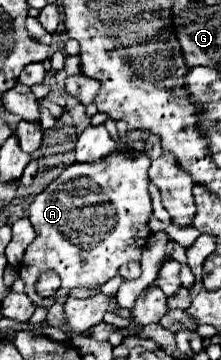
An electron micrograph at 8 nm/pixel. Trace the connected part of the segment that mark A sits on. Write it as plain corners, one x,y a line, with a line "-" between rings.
117,145
107,157
95,163
71,163
63,167
61,175
49,183
39,195
35,195
29,207
29,221
35,227
35,241
27,247
25,257
19,265
19,277
25,281
25,293
35,305
47,307
47,299
37,293
37,279
45,271
55,271
61,277
61,287
55,291
53,301
65,301
69,289
73,287
95,287
111,279
117,269
127,261
139,261
141,249
145,247
151,231
147,227
151,215
149,197
149,177
147,169
151,157
145,151
125,151

